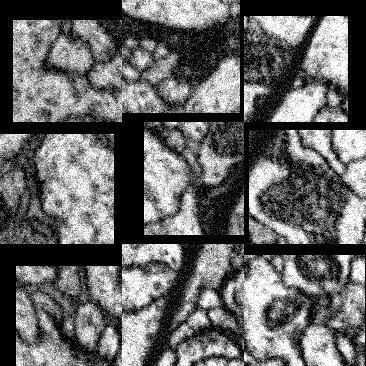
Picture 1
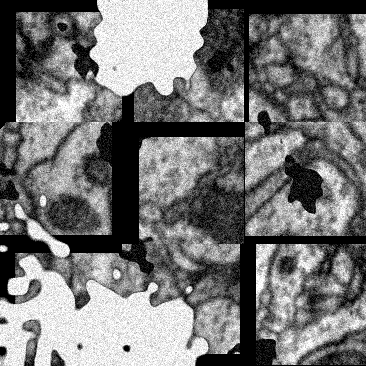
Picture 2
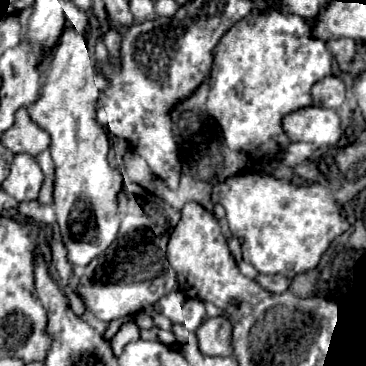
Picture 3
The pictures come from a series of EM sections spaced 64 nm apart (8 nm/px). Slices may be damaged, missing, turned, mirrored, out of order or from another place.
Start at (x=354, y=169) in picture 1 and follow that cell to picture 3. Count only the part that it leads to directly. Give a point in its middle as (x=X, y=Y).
(x=24, y=136)

